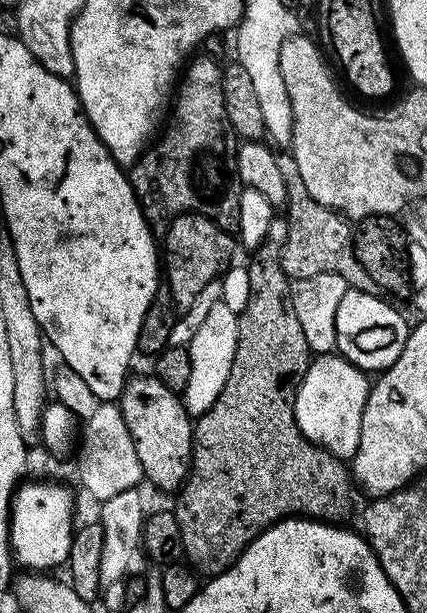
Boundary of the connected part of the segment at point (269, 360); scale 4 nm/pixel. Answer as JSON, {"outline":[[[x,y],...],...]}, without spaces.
{"outline":[[[283,220],[272,222],[267,241],[259,245],[255,258],[249,262],[247,271],[249,272],[249,304],[239,315],[239,339],[237,348],[233,356],[233,368],[229,368],[229,380],[225,380],[225,388],[221,388],[221,396],[205,413],[198,415],[193,422],[193,433],[191,435],[191,472],[187,475],[187,481],[183,483],[178,491],[179,503],[173,506],[173,513],[177,524],[181,528],[181,540],[183,541],[183,558],[189,563],[192,570],[203,576],[214,576],[223,574],[240,556],[247,551],[247,546],[258,534],[265,533],[276,522],[284,521],[292,516],[309,518],[320,522],[330,522],[332,524],[342,523],[342,518],[347,518],[351,514],[351,486],[353,490],[353,475],[348,463],[344,459],[338,458],[336,454],[331,454],[327,450],[322,450],[320,446],[315,446],[297,428],[295,419],[295,390],[301,384],[305,376],[307,366],[313,357],[309,344],[305,344],[305,332],[301,332],[301,324],[297,320],[297,312],[293,312],[293,300],[291,299],[291,282],[286,272],[281,268],[279,259],[283,257],[283,245],[287,239],[287,223]]]}

